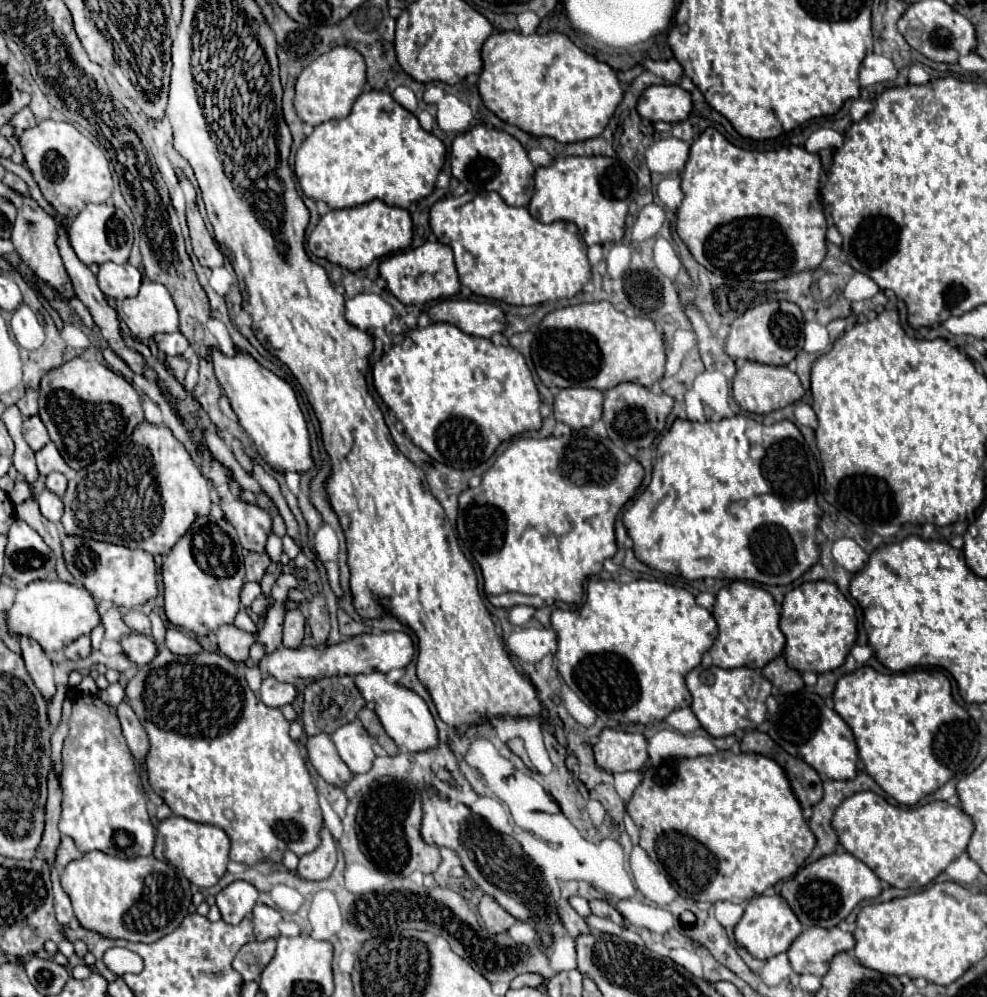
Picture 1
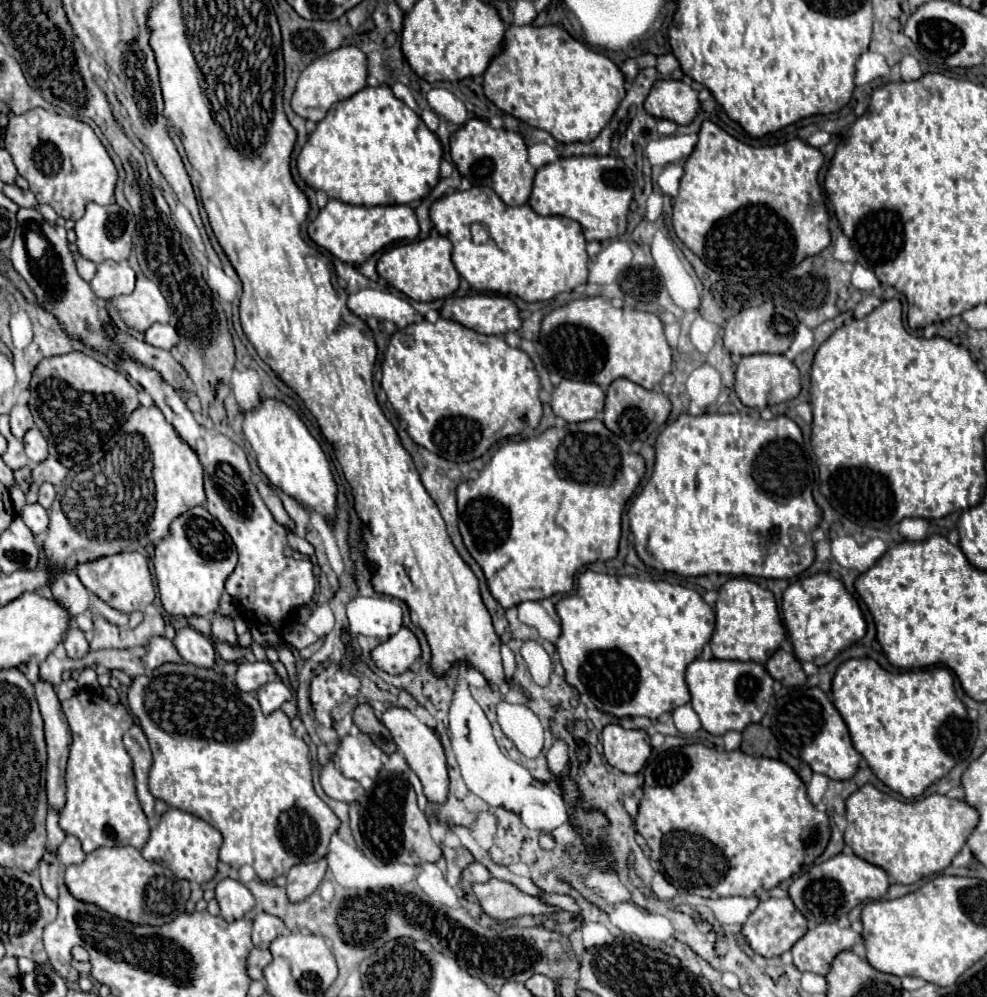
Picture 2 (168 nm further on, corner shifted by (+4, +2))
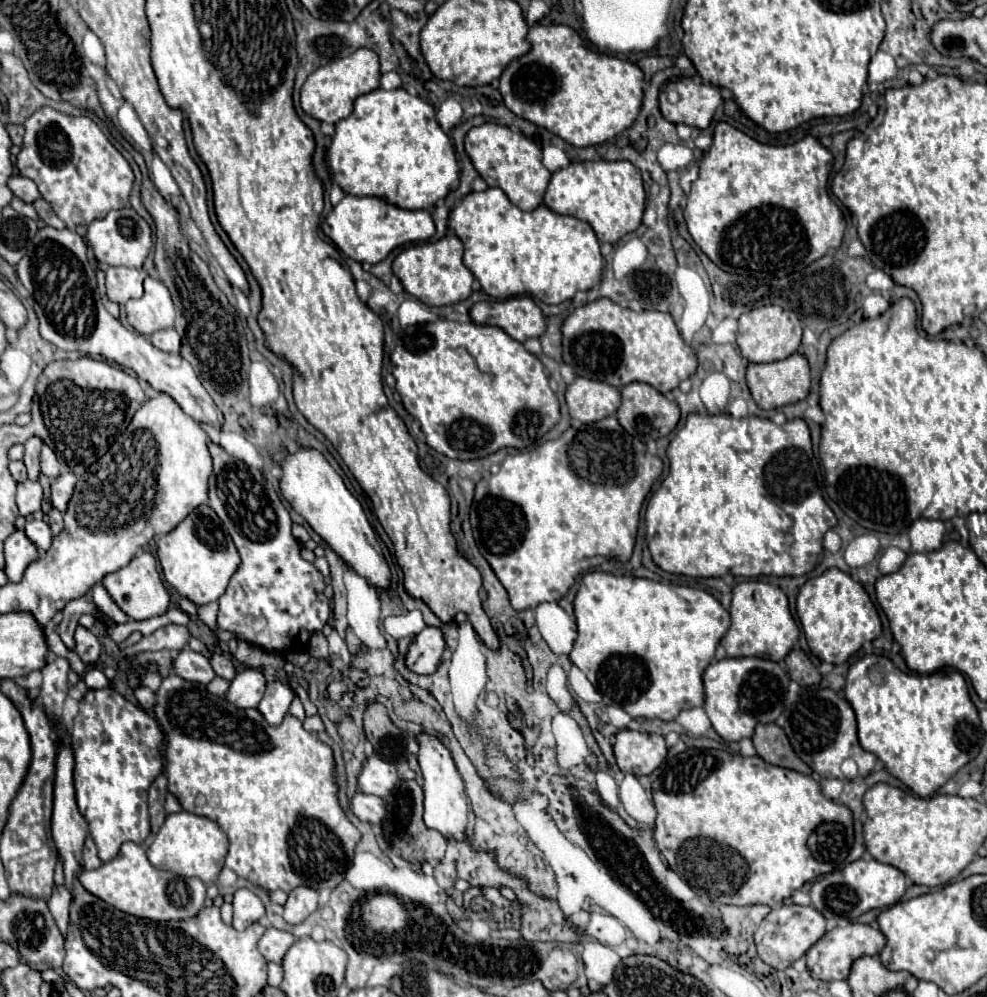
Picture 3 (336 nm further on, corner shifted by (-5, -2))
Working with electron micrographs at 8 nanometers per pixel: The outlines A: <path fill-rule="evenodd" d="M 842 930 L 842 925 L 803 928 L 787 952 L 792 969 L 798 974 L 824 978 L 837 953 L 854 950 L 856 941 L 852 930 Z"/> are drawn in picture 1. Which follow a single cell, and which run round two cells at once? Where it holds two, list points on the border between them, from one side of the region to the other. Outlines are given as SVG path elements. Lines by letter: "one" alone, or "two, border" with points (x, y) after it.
A: one

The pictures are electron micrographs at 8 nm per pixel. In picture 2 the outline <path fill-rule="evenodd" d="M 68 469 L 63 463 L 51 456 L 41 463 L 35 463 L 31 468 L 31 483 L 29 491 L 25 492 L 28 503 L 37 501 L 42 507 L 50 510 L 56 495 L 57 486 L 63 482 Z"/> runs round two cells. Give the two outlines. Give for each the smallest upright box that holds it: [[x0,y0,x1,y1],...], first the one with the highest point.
[[25,456,68,503],[36,482,57,510]]

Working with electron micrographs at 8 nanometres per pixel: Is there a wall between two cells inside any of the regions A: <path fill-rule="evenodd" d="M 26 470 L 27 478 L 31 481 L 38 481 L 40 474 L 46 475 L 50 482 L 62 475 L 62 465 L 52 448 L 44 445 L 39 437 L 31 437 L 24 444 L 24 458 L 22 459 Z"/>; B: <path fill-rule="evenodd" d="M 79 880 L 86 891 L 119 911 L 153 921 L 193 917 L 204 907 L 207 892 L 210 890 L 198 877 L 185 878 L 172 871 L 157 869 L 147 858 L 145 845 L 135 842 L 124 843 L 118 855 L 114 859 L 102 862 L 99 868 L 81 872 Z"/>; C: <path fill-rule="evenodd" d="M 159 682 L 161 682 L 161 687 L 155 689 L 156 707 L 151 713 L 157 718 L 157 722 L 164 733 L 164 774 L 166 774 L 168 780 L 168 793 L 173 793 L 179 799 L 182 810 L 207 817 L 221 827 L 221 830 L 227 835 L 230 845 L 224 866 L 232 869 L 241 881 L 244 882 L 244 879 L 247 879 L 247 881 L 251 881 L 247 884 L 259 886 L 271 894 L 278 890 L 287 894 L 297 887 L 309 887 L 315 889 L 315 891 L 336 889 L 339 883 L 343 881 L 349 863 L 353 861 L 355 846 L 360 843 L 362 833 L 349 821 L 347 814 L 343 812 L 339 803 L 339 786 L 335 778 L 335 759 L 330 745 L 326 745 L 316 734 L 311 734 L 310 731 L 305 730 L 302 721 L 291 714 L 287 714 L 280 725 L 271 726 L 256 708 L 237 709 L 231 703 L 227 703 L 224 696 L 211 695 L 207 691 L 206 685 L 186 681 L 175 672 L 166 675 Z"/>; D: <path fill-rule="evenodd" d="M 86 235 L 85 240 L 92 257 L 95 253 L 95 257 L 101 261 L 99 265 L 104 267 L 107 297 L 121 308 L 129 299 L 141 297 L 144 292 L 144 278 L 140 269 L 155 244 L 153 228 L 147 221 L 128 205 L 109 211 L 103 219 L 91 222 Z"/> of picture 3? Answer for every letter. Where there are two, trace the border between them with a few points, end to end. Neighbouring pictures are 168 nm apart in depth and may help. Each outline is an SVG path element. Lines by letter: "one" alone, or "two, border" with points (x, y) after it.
A: two, border (43, 444), (39, 451), (41, 473)
B: one
C: one
D: two, border (104, 267), (106, 265), (133, 266), (139, 270)

